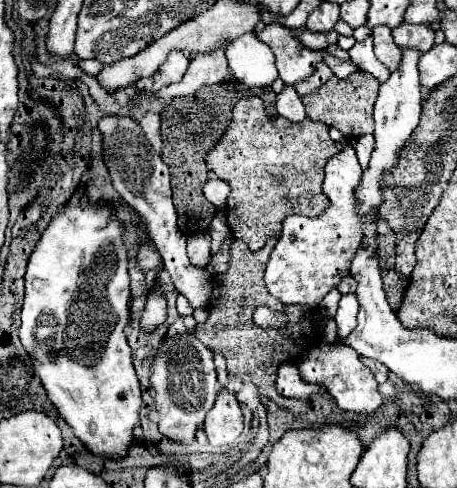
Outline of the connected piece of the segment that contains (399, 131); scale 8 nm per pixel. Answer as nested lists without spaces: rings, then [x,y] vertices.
[[[401,49],[401,63],[397,73],[393,73],[385,83],[381,83],[379,87],[379,95],[375,101],[375,109],[373,109],[373,119],[375,119],[375,151],[371,155],[369,161],[369,169],[363,173],[363,181],[357,189],[357,197],[361,201],[359,205],[359,217],[365,221],[367,213],[371,207],[379,207],[381,205],[381,177],[383,171],[389,171],[395,163],[397,163],[397,153],[403,145],[403,141],[407,141],[407,137],[413,133],[413,129],[419,125],[419,117],[421,117],[421,103],[423,103],[423,93],[421,93],[421,83],[419,83],[419,59],[421,59],[421,51],[417,49]]]

